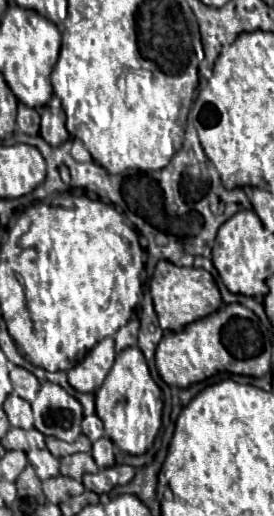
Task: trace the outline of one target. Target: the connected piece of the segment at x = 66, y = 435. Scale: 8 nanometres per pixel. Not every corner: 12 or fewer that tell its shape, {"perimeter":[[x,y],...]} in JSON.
{"perimeter":[[44,381],[32,401],[34,427],[76,441],[82,405]]}

